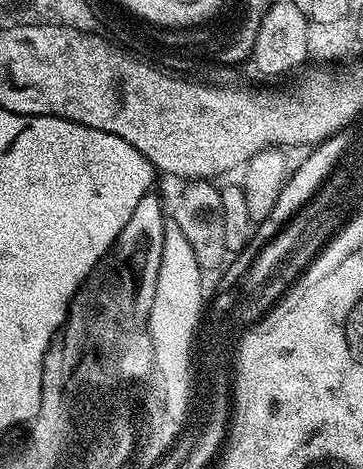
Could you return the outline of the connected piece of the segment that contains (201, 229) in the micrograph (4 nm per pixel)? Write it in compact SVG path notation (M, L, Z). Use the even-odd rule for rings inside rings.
M176 178L170 180L168 184L169 188L162 192L162 202L171 220L178 223L185 241L195 253L198 268L213 273L223 269L229 257L229 248L223 224L225 214L220 188L210 180L189 181Z

